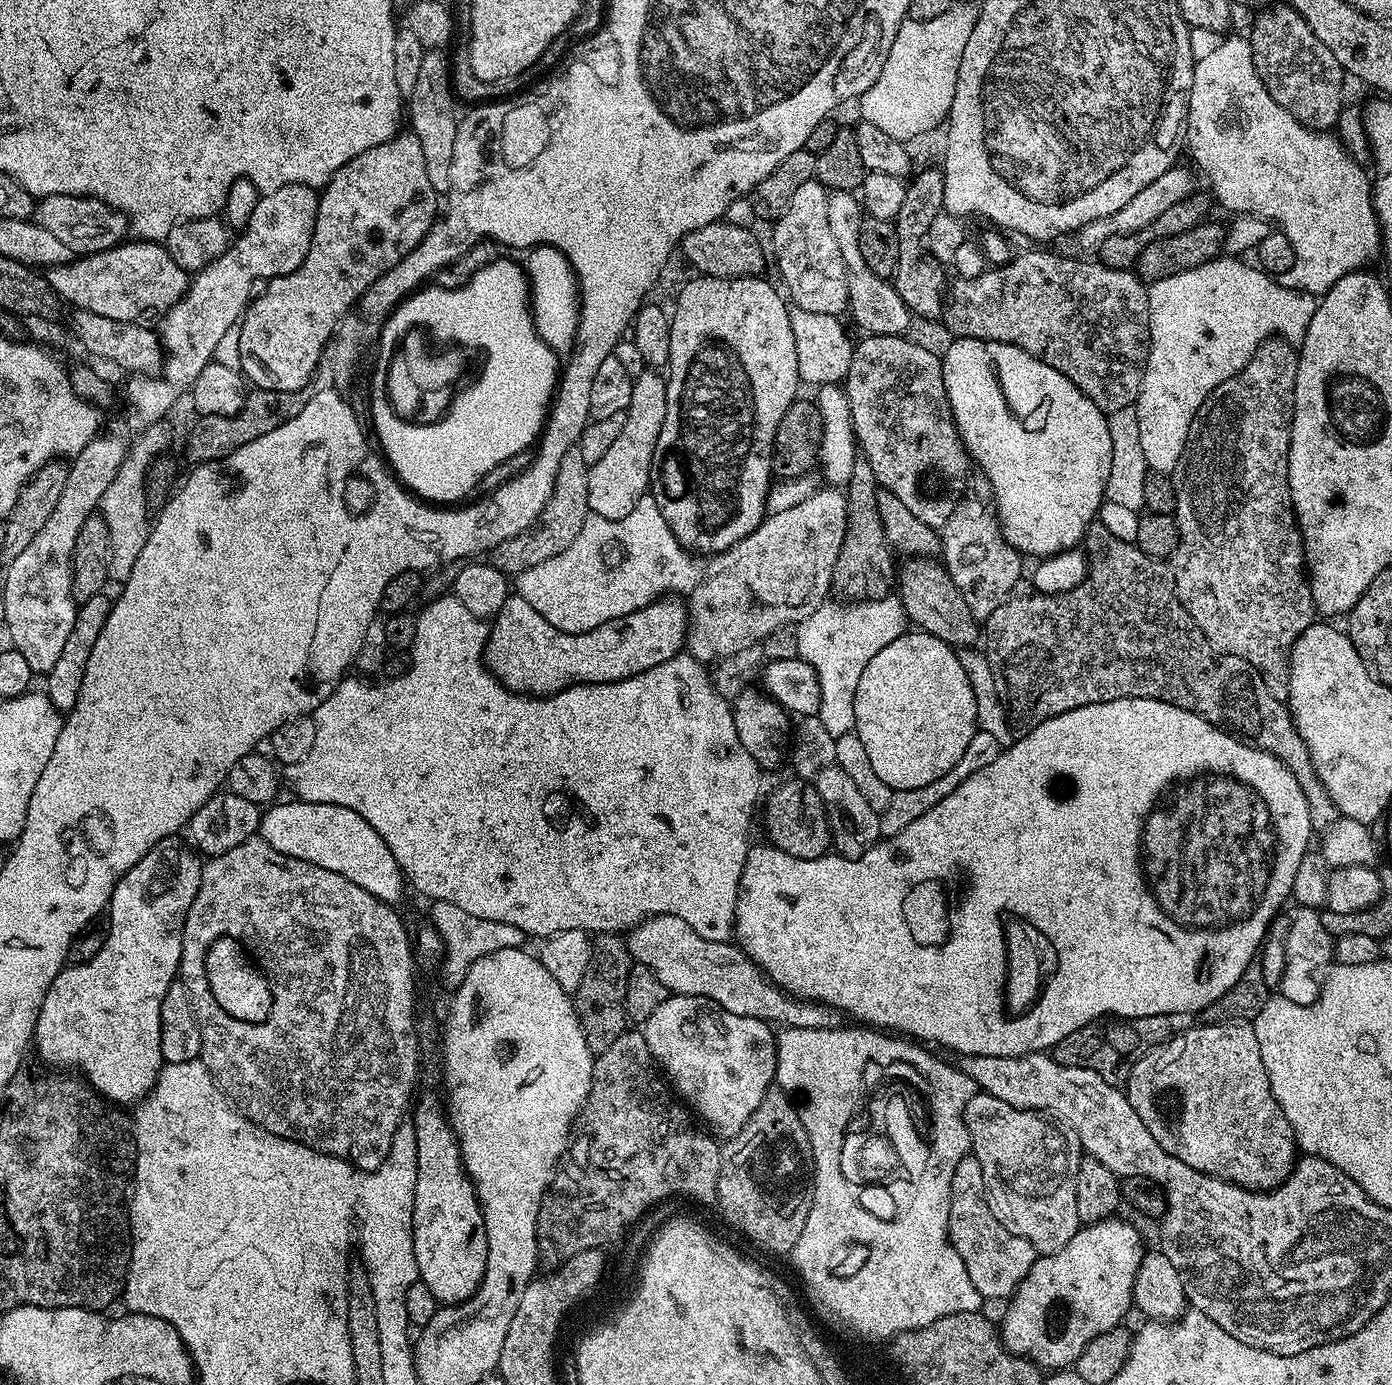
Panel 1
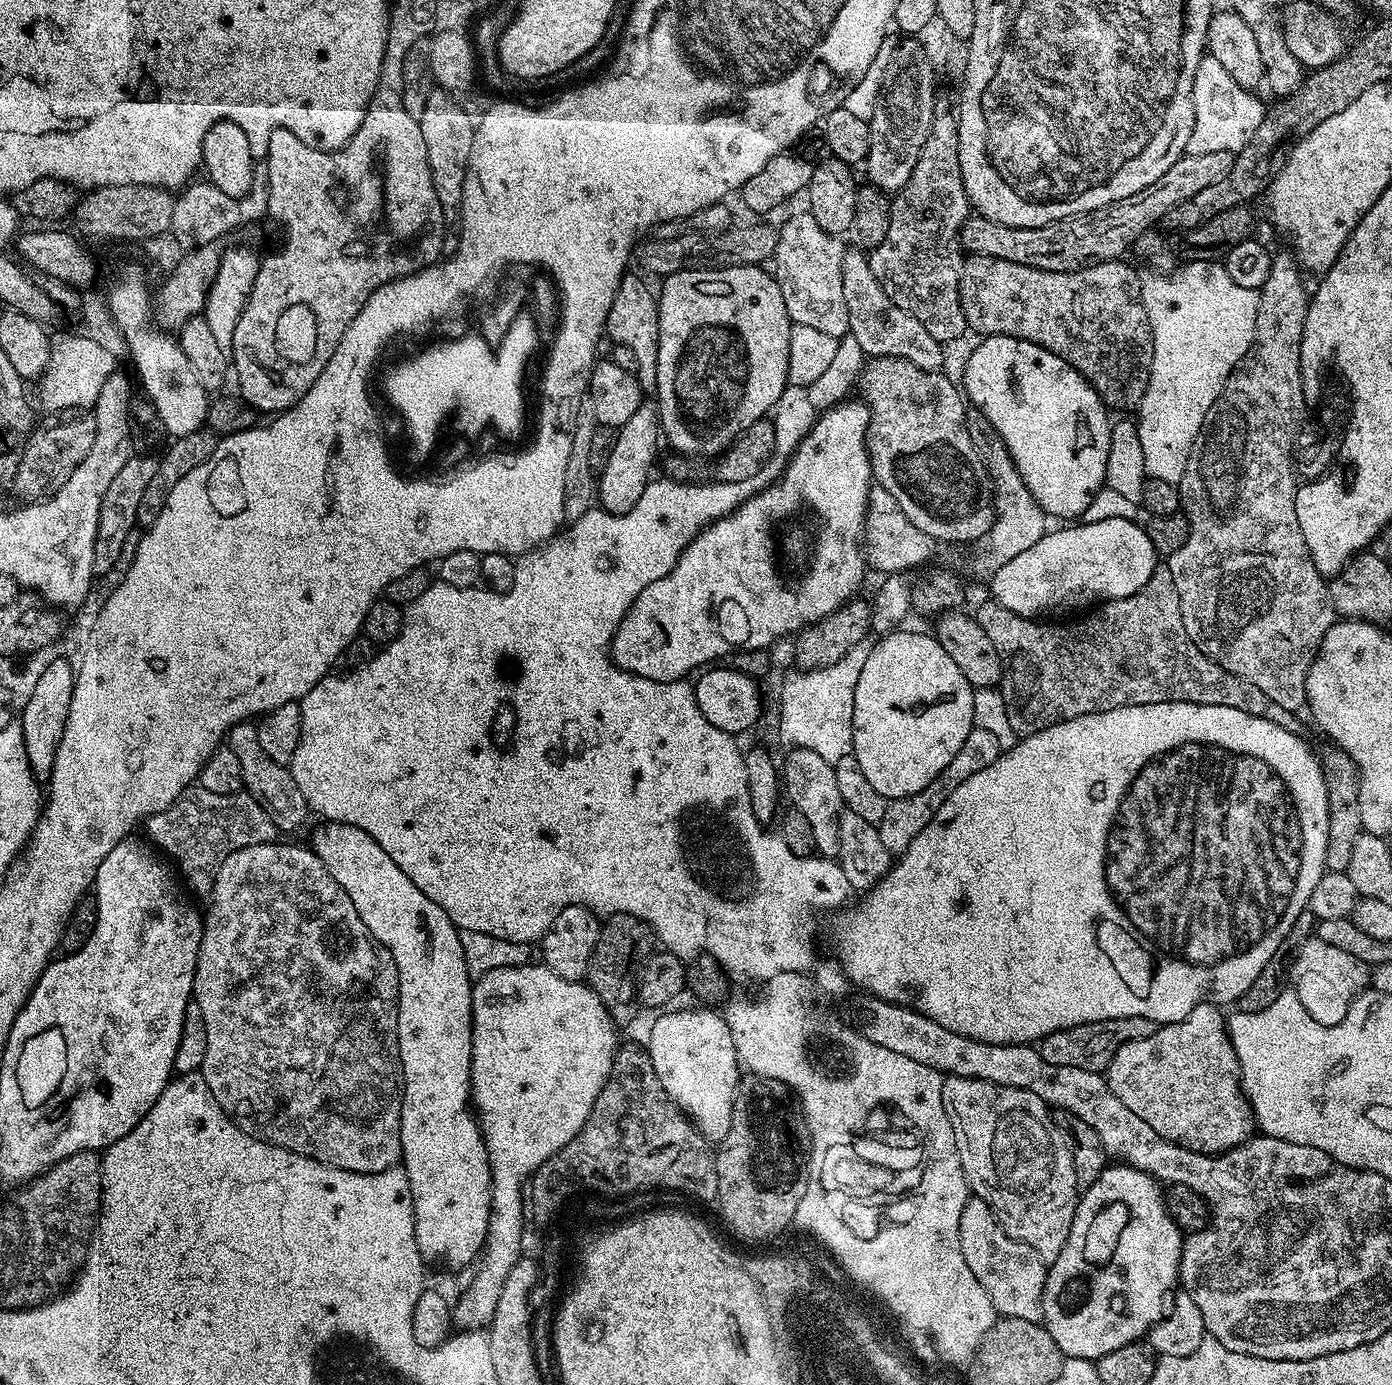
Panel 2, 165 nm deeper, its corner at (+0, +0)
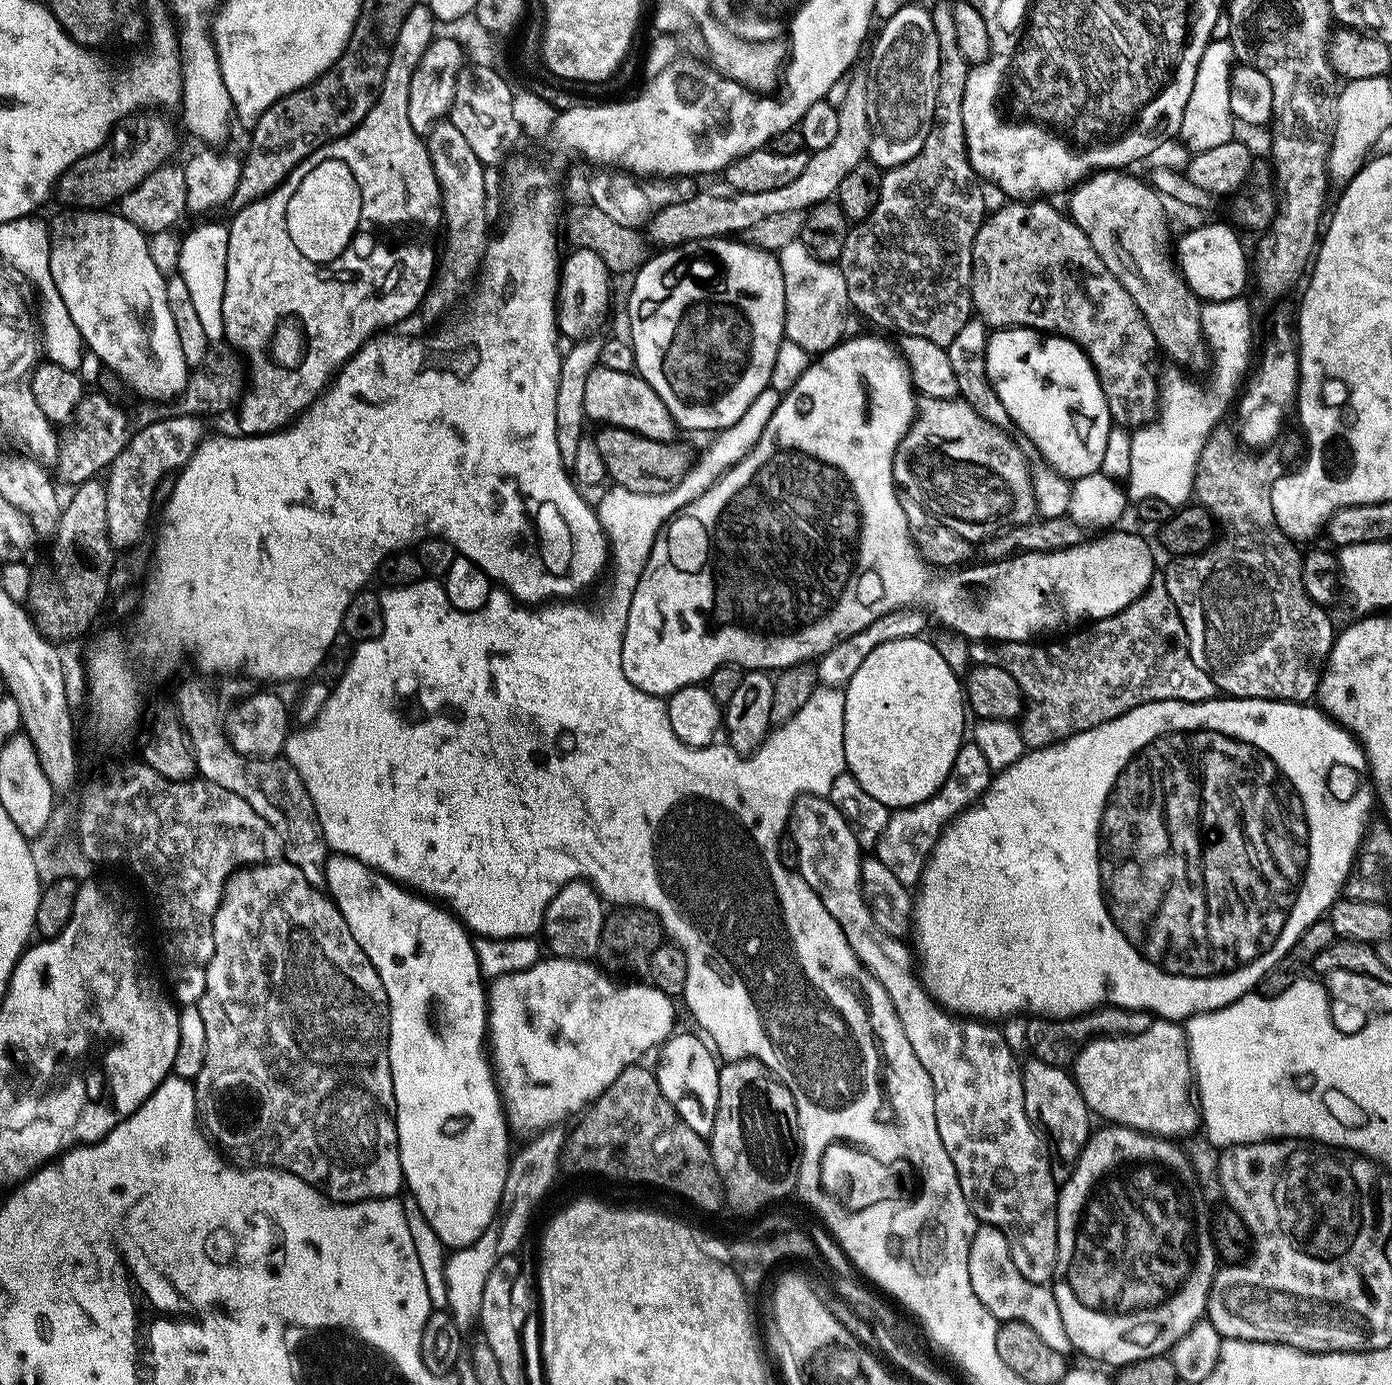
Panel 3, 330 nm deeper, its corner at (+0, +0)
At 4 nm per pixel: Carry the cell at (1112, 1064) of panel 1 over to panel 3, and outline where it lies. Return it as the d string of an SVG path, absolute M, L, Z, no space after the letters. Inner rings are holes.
M1105 1006L1094 1012L1086 1012L1082 1016L1071 1016L1069 1020L1049 1020L1032 1018L1028 1024L1028 1044L1032 1047L1031 1055L1037 1060L1059 1068L1071 1065L1080 1053L1094 1040L1102 1040L1106 1036L1137 1036L1154 1023L1151 1012L1137 1012L1134 1008L1114 1008Z

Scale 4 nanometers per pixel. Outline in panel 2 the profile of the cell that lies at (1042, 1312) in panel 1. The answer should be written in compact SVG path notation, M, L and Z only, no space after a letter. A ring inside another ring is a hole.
M1123 1162L1109 1163L1098 1174L1096 1181L1088 1188L1079 1193L1076 1202L1076 1213L1074 1222L1070 1226L1070 1234L1066 1238L1066 1246L1058 1254L1058 1258L1051 1261L1048 1269L1048 1277L1044 1283L1044 1293L1042 1294L1042 1323L1047 1328L1050 1338L1058 1342L1058 1350L1064 1353L1065 1357L1073 1360L1091 1360L1093 1362L1101 1360L1110 1350L1119 1350L1135 1340L1144 1340L1148 1330L1160 1323L1170 1311L1170 1301L1178 1288L1180 1278L1180 1255L1184 1249L1185 1233L1176 1225L1176 1220L1168 1212L1168 1207L1164 1205L1164 1192L1161 1185L1150 1174L1142 1170L1132 1168Z

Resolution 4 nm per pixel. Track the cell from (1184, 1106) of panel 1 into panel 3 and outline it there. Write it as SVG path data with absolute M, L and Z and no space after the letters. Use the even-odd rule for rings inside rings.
M1154 1022L1150 1030L1146 1030L1137 1036L1106 1036L1102 1040L1094 1040L1087 1044L1074 1061L1074 1079L1082 1098L1086 1102L1089 1112L1100 1116L1101 1121L1111 1122L1116 1126L1132 1128L1136 1132L1147 1132L1150 1136L1163 1136L1165 1138L1180 1138L1176 1136L1188 1136L1195 1128L1199 1129L1202 1124L1201 1109L1194 1099L1194 1075L1192 1069L1192 1059L1188 1056L1188 1034L1179 1023L1176 1022Z

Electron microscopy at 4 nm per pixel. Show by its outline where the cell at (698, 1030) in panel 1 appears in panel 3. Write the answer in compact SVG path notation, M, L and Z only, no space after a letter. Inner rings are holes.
M679 1032L659 1045L660 1061L654 1064L658 1086L674 1106L682 1122L686 1122L686 1126L690 1126L694 1134L708 1138L714 1130L714 1118L718 1110L718 1078L721 1065L713 1049L699 1035L696 1037L688 1032Z

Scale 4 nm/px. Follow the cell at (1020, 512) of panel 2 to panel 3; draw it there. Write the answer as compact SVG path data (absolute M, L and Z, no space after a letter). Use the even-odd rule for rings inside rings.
M978 318L970 319L962 330L954 337L954 342L947 344L950 367L954 370L954 378L958 382L959 399L964 400L975 412L990 424L990 426L1005 432L1012 438L1012 441L1022 452L1028 467L1028 473L1032 479L1032 489L1034 490L1034 502L1036 503L1036 516L1049 520L1059 516L1067 516L1070 506L1071 483L1067 476L1060 476L1042 458L1038 446L1026 438L1026 434L1017 432L1016 423L1006 414L1006 406L998 399L998 394L994 394L994 386L986 374L986 346L988 345L989 329Z

